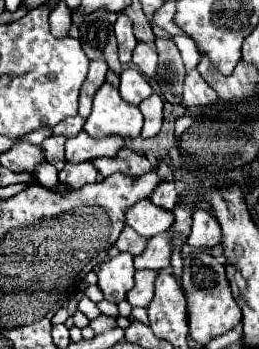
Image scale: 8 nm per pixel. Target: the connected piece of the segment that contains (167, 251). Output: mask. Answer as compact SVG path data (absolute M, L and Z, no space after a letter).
M167 230L147 240L145 252L135 256L135 268L165 270L171 264L171 254L173 254L173 234L171 230Z

